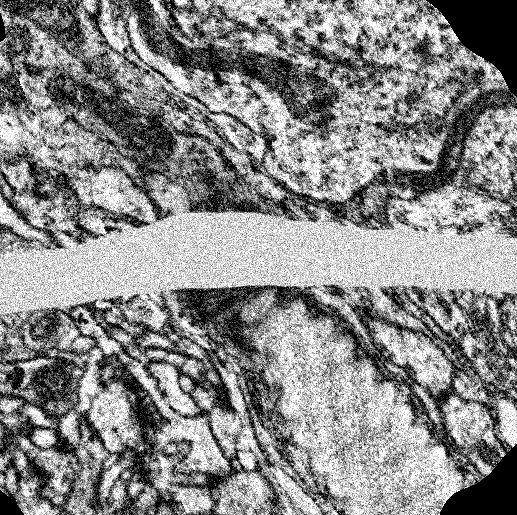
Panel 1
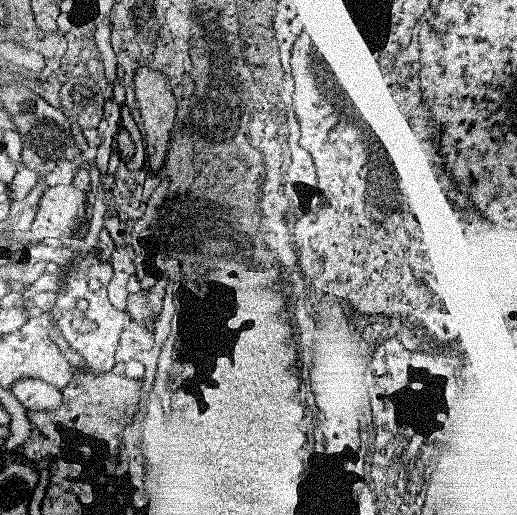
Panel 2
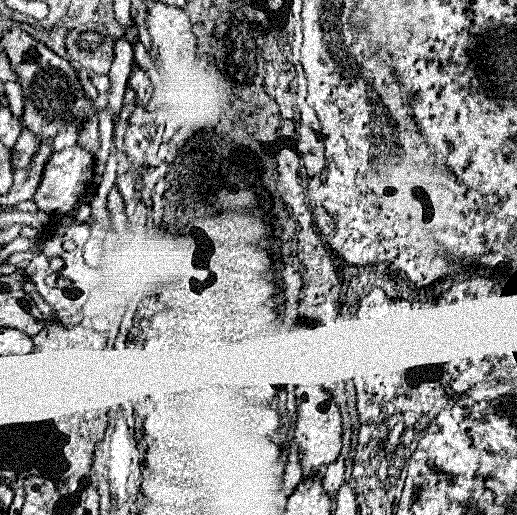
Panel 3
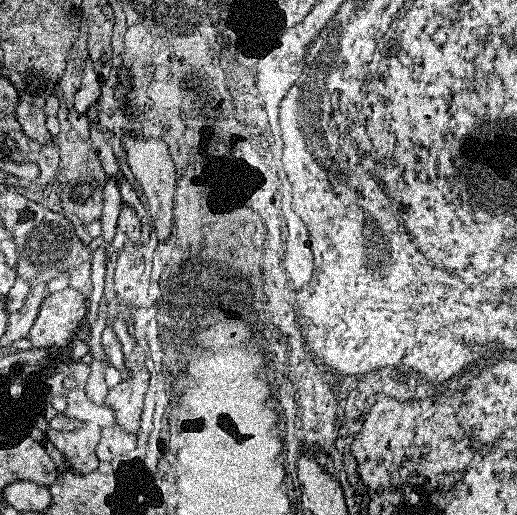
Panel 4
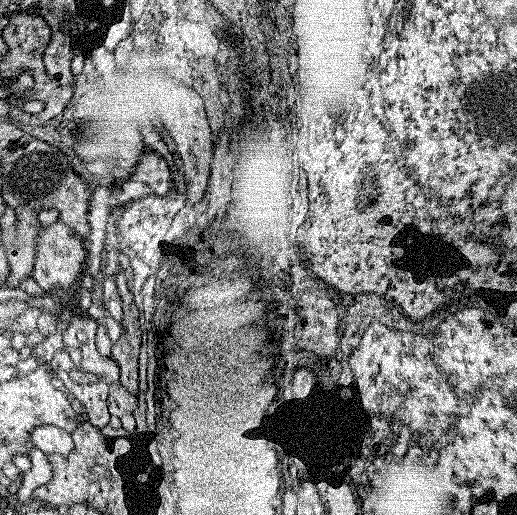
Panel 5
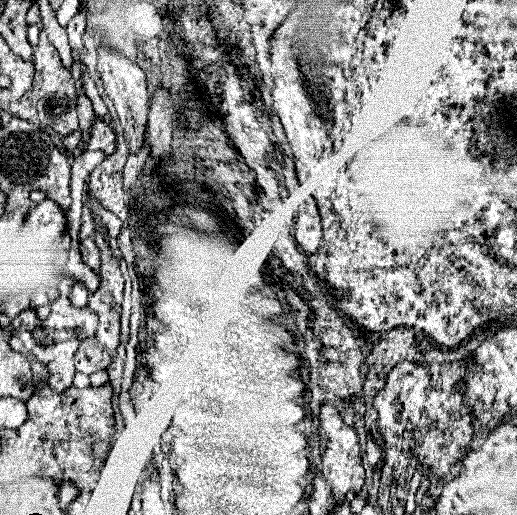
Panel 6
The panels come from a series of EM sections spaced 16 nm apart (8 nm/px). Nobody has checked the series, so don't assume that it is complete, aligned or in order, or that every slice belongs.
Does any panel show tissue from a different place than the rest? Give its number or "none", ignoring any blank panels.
none

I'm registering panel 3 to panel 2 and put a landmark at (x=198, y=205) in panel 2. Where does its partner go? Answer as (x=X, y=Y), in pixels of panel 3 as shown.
(x=223, y=148)

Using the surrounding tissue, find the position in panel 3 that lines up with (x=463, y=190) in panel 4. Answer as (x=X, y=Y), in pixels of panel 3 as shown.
(x=474, y=77)

